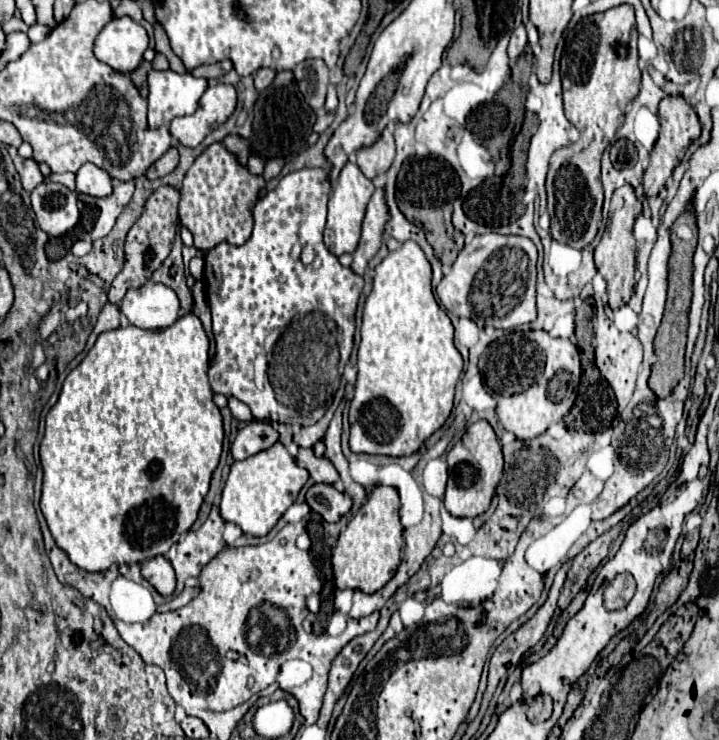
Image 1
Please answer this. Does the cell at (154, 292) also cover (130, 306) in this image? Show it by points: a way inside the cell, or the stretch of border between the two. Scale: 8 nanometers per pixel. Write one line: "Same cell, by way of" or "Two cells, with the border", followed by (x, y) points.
Same cell, by way of (144, 303)

